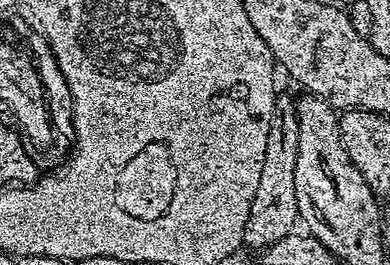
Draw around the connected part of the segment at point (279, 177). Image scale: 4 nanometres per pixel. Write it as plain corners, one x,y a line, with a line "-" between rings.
277,95
274,114
270,118
270,134
266,134
266,158
262,158
262,175
258,178
258,190
254,190
254,202
250,202
250,218
246,218
243,247
266,249
280,238
294,232
292,223
297,223
298,194
294,194
294,170
298,167
298,114
296,100
293,97

